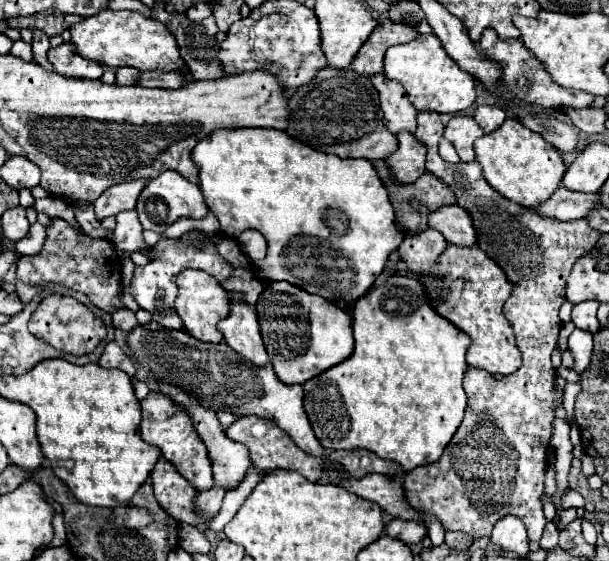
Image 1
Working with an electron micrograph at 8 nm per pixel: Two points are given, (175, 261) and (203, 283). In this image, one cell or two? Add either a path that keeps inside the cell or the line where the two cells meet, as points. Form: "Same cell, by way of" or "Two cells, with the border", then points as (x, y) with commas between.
Two cells, with the border (185, 330), (184, 322), (174, 307), (177, 297), (177, 285), (174, 283), (176, 275), (188, 269), (199, 269), (209, 273), (214, 279), (221, 282)

